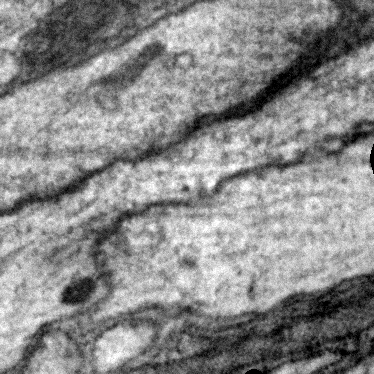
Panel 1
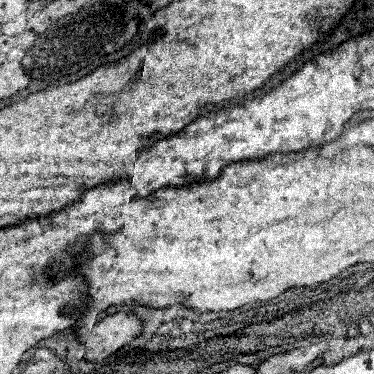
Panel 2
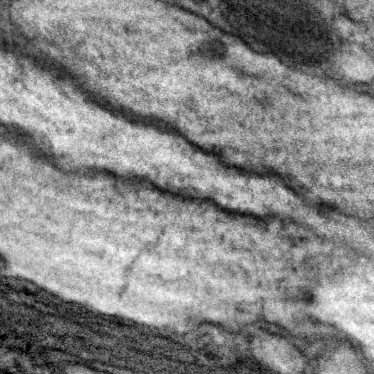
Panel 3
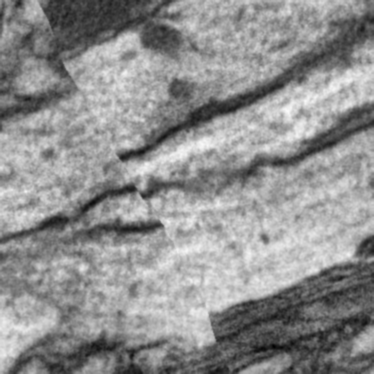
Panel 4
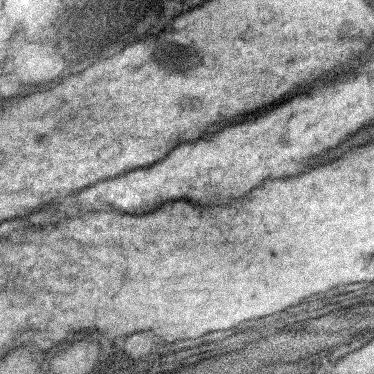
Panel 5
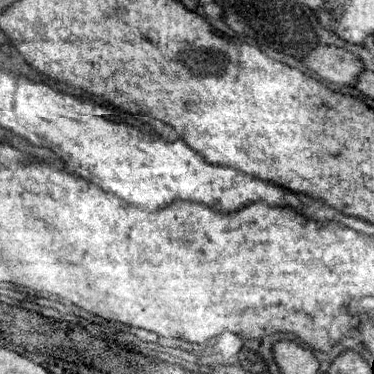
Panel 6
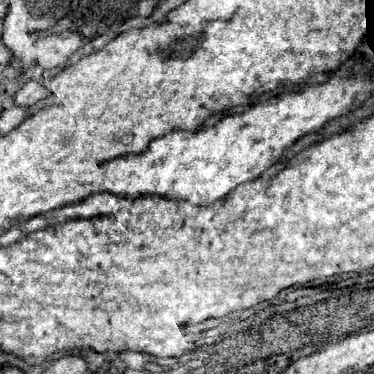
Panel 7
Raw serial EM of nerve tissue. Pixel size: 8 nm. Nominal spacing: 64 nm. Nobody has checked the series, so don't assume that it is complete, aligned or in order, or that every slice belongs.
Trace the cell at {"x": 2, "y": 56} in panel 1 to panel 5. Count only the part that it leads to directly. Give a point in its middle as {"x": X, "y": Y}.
{"x": 37, "y": 63}

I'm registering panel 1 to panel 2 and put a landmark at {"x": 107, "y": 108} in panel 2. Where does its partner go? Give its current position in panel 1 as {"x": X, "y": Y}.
{"x": 109, "y": 94}

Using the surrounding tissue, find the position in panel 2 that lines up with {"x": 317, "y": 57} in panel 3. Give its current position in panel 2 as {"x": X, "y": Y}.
{"x": 54, "y": 71}

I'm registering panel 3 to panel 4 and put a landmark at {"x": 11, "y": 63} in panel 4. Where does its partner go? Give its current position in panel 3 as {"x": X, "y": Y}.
{"x": 369, "y": 48}

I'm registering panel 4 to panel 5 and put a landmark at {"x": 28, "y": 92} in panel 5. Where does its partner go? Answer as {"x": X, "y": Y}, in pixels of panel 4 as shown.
{"x": 35, "y": 107}

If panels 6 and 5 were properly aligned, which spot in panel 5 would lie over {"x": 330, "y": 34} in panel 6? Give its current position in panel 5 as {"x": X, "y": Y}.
{"x": 55, "y": 32}

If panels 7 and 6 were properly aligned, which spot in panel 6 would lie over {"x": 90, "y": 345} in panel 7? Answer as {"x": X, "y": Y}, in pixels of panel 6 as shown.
{"x": 277, "y": 331}

